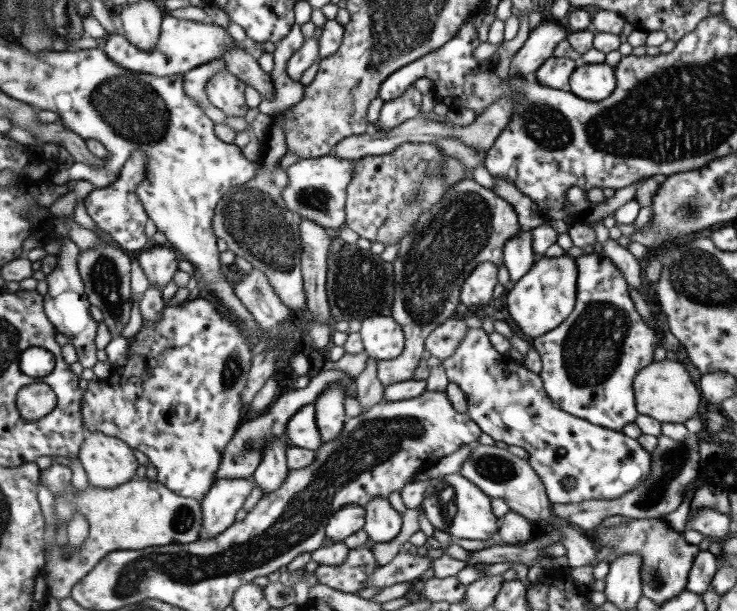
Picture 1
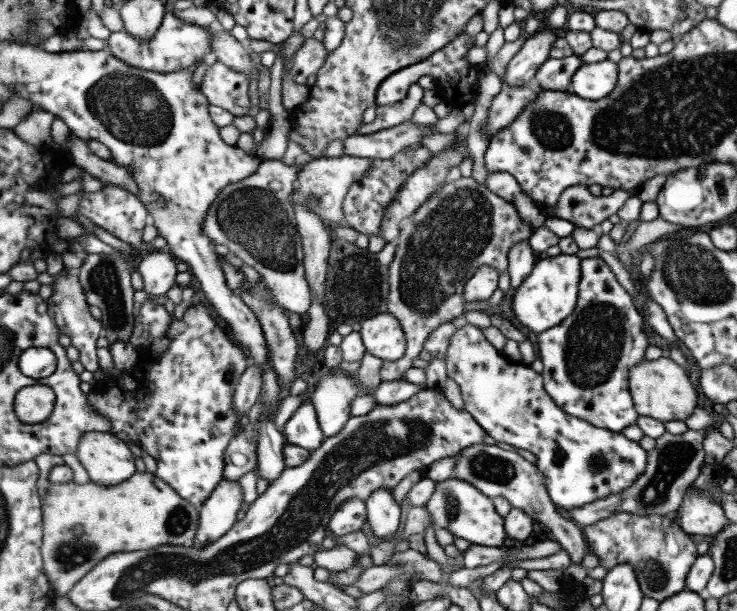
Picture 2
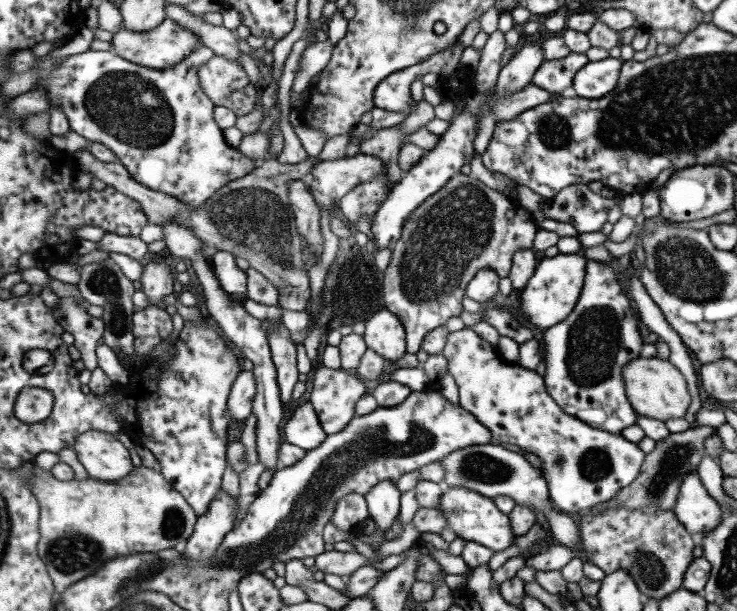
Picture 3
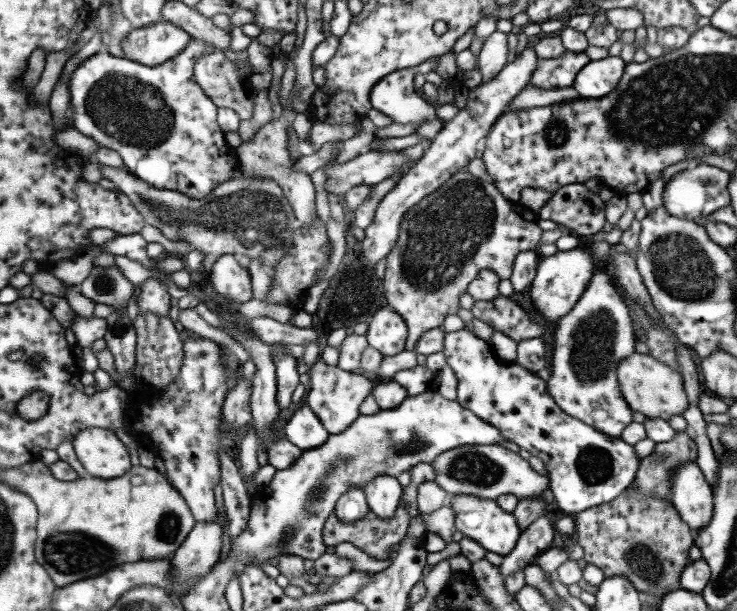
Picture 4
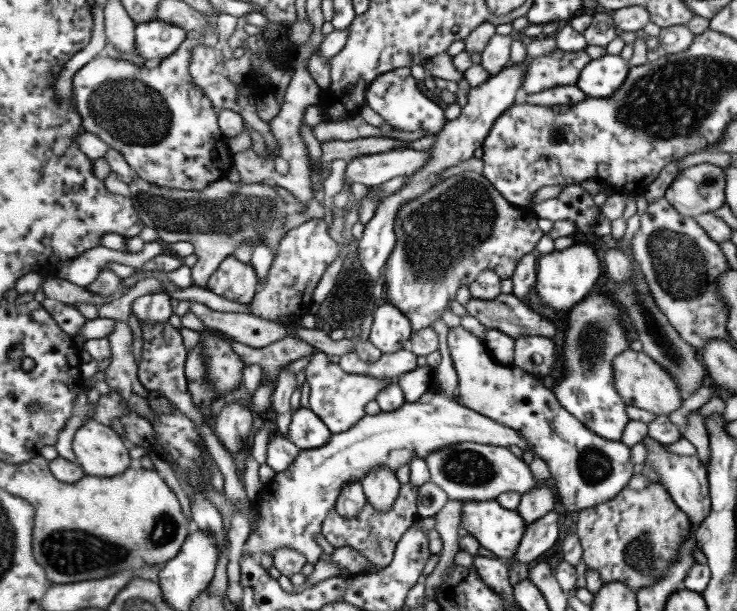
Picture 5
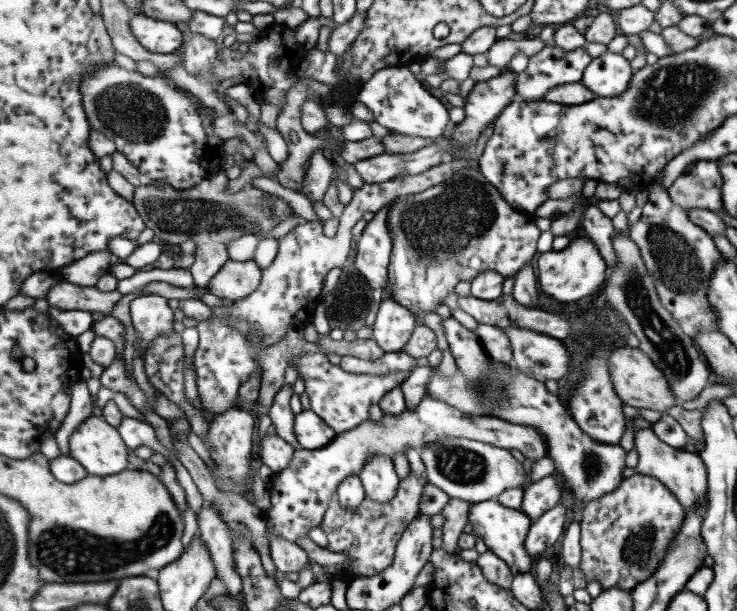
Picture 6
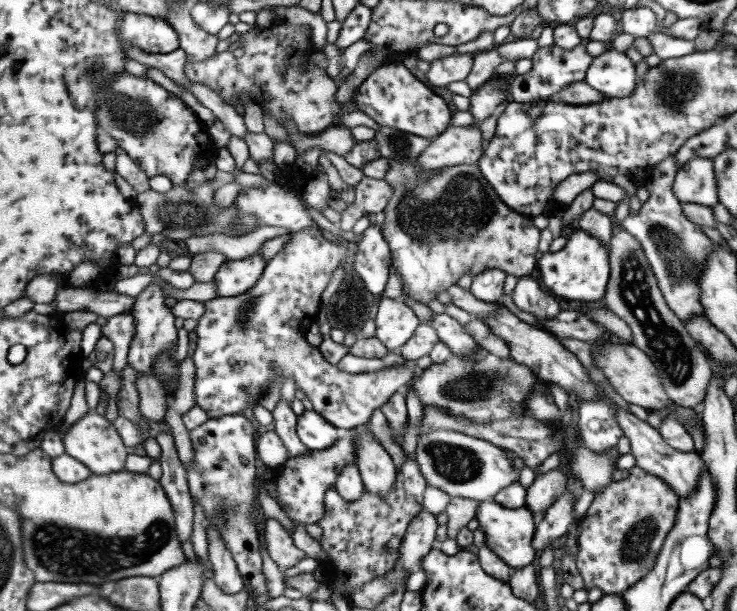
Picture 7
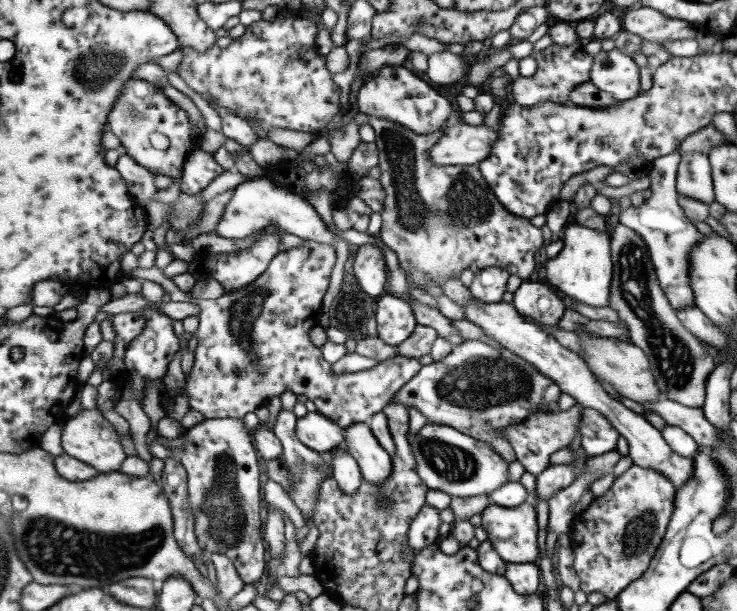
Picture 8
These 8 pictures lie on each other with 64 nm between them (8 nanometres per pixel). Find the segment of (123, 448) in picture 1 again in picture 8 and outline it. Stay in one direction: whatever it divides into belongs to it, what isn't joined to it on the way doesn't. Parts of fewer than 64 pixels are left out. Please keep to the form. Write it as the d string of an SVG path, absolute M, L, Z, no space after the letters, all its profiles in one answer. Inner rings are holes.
M93 408L93 410L81 410L77 412L73 418L69 418L63 424L63 434L61 434L61 444L65 454L71 454L87 464L91 464L93 468L97 468L101 474L111 474L111 472L119 472L123 468L123 464L127 462L129 454L127 448L121 440L121 436L115 432L113 424L107 422L101 414L101 410Z

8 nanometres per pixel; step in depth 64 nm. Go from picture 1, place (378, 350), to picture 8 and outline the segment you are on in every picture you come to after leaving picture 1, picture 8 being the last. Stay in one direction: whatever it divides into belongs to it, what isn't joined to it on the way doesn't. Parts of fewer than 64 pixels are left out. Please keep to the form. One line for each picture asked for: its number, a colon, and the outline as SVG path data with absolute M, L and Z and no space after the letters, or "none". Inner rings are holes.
2: M377 314L361 322L361 340L367 354L373 354L381 360L395 362L405 354L405 334L397 318L391 314Z
3: M387 310L375 312L371 318L365 320L363 340L367 348L383 356L387 362L393 362L407 352L405 328L399 318Z
4: M379 308L371 322L367 324L365 332L367 344L375 350L379 350L383 356L395 356L397 352L405 350L407 342L407 326L399 314L391 308Z
5: M383 304L373 312L373 324L369 330L369 342L383 354L407 348L411 338L411 322L395 306Z
6: M391 298L383 300L377 306L377 316L373 322L373 340L381 346L383 352L399 352L411 338L417 320L413 314L407 312L407 308L395 304Z
7: M381 298L375 316L375 338L387 346L389 352L397 352L419 326L419 318L403 302Z
8: M381 294L377 298L375 322L377 322L377 338L395 348L403 344L417 326L415 312L411 310L409 302L403 302L389 294Z

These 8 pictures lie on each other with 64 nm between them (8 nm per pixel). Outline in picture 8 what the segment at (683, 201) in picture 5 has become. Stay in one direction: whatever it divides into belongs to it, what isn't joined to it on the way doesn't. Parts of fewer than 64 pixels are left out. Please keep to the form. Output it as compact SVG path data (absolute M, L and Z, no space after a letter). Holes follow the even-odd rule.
M685 152L677 166L675 190L691 200L699 200L703 204L715 202L713 186L707 182L709 160L701 152Z

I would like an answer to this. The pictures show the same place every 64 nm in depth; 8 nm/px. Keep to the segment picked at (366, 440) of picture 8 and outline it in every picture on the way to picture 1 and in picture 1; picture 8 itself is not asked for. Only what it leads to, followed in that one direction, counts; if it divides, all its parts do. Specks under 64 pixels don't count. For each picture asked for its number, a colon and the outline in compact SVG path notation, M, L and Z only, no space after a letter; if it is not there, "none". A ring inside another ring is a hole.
1: M371 500L371 504L365 506L365 526L363 532L367 538L375 544L387 544L393 542L401 532L401 516L393 512L387 500Z
2: M379 488L365 500L367 524L375 538L393 536L399 528L401 508L395 506L391 492L393 490L389 490L389 488Z
3: M383 480L365 494L367 514L375 528L383 534L399 518L399 490L393 480Z
4: M387 474L377 476L371 484L367 484L363 488L367 508L379 520L389 520L395 514L397 504L401 500L401 492L403 492L403 488L401 488L399 480L393 476L387 476Z
5: M377 466L375 470L371 470L361 480L361 486L363 486L363 494L367 498L367 504L379 514L385 514L391 510L391 506L395 504L395 498L399 496L399 490L401 490L401 482L393 474L393 470L385 468L385 466Z
6: M373 454L359 474L365 498L375 504L389 504L395 498L401 478L395 474L393 460L383 454Z
7: M359 426L357 436L357 460L355 460L365 492L371 496L387 496L393 490L397 468L391 456L383 450L379 442L371 438L367 428Z

